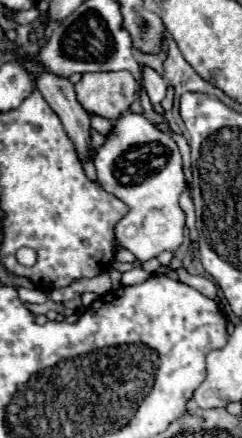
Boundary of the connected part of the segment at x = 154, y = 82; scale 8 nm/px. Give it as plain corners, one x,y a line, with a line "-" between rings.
142,65
142,83
148,91
148,97
150,101
154,103
154,109
164,115
164,109
160,107
160,101
166,97
166,89
168,89
168,83
162,79
160,73
156,73
152,67
148,65

